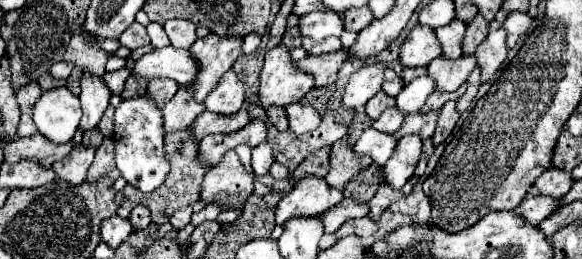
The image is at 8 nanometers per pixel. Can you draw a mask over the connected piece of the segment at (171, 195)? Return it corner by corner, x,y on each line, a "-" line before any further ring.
192,127
166,133
166,153
168,153
168,161
170,161
170,165
172,165
172,171
170,171
170,177
166,177
166,183
164,183
158,191
152,191
152,193
142,193
142,191
138,191
136,187
126,185
122,191
116,193
116,207
118,207
116,215
118,215
118,217
128,217
130,211
132,211
136,205
144,205
144,207
150,209
152,221
160,225
160,223
168,223
170,215
172,215
176,209
188,207
188,205
192,205
194,201
200,199
202,179
204,179
204,175
208,173
210,167
198,159
198,141
194,141

